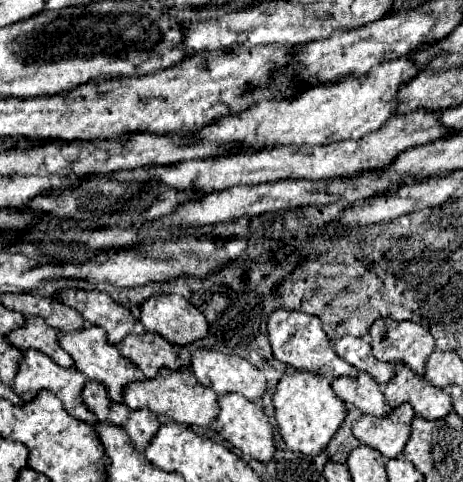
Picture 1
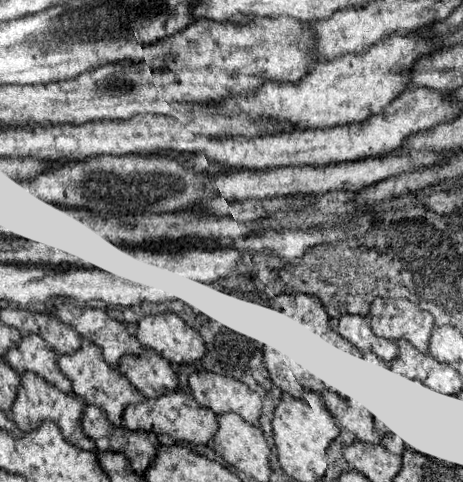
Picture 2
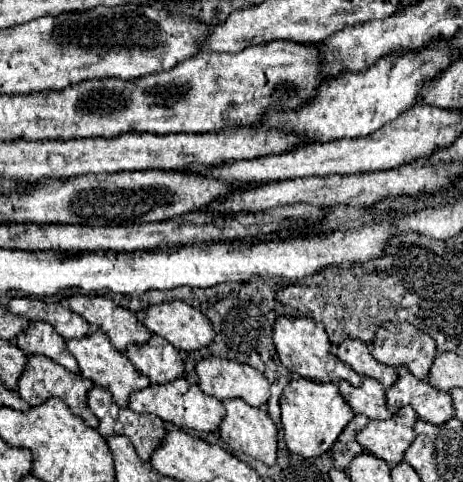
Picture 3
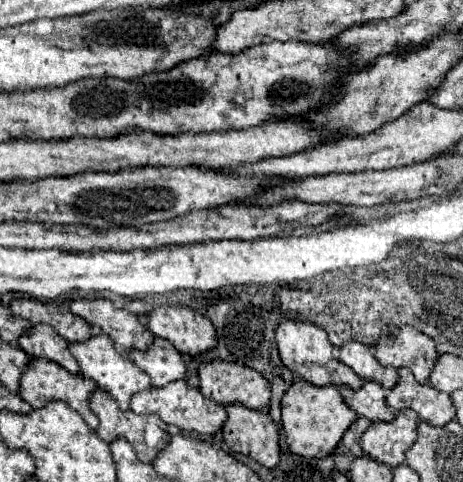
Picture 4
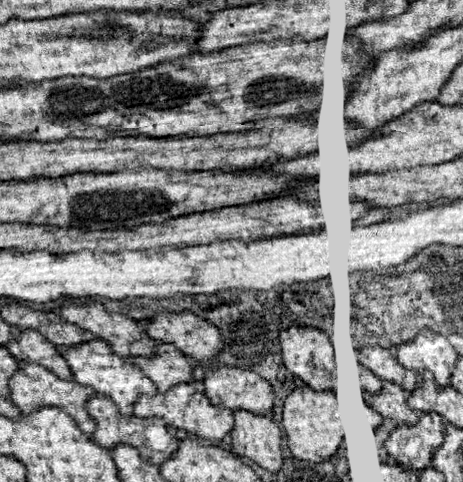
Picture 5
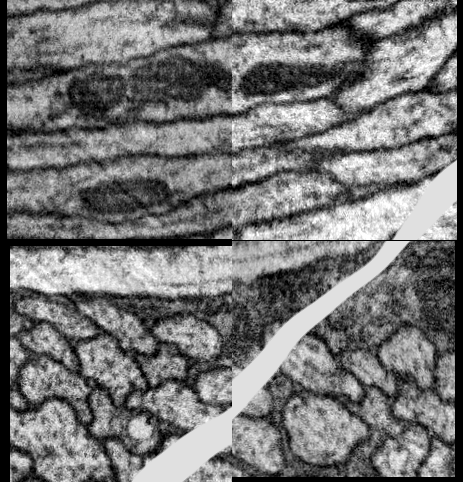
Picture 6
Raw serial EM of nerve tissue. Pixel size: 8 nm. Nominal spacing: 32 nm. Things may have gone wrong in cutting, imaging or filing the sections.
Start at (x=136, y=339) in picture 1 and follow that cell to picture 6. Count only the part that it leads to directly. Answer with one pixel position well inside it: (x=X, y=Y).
(x=167, y=364)

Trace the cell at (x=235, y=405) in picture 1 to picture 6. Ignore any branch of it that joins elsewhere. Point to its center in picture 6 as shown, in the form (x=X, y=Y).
(x=255, y=440)

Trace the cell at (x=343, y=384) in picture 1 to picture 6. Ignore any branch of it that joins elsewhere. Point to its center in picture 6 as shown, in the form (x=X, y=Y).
(x=376, y=411)

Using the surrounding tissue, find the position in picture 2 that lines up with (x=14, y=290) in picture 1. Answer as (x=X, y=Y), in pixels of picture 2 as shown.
(x=6, y=302)

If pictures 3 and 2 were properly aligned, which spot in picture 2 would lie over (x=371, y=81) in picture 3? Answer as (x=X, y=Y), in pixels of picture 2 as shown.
(x=371, y=62)

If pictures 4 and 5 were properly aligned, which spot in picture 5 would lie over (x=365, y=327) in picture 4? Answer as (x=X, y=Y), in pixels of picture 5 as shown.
(x=381, y=328)

